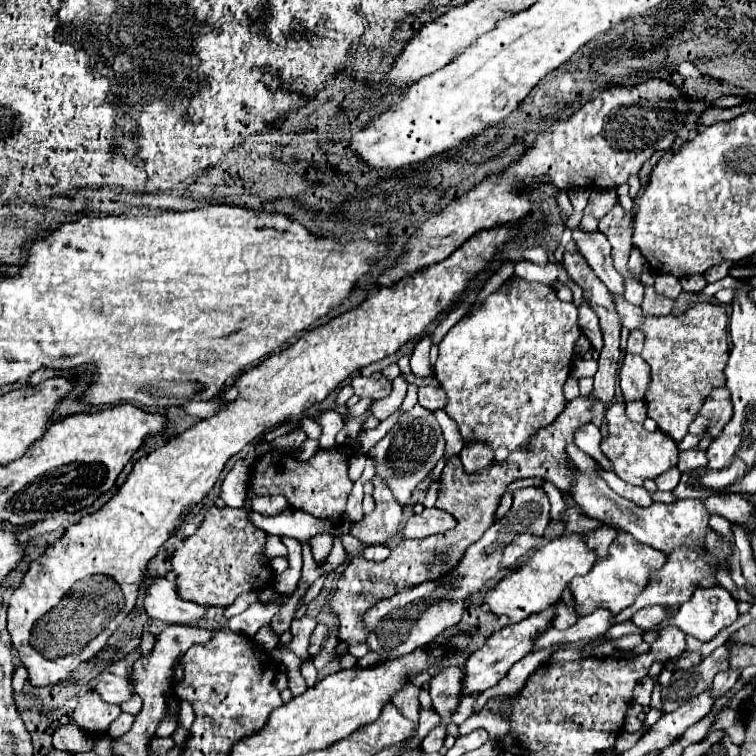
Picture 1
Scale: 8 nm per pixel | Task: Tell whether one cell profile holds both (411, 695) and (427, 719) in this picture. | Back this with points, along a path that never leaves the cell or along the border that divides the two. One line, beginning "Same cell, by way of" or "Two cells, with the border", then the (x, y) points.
Two cells, with the border (414, 742), (419, 727), (420, 709), (422, 708)

